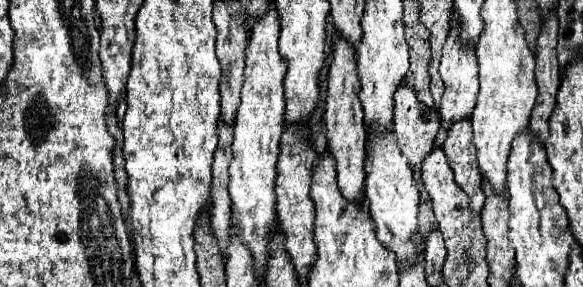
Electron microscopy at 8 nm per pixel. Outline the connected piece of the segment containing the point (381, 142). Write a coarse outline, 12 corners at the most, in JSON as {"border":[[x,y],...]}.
{"border":[[393,130],[369,132],[365,198],[399,268],[419,256],[419,190]]}

